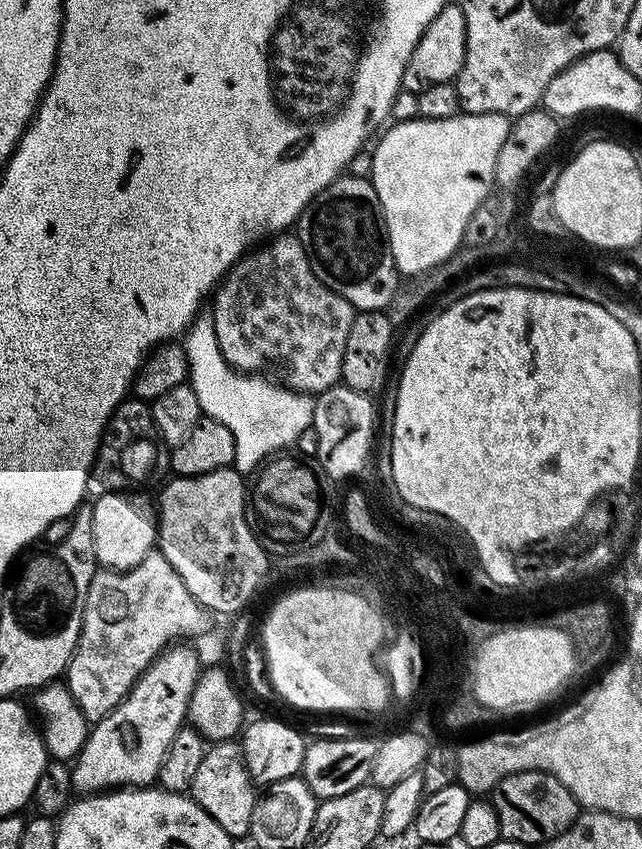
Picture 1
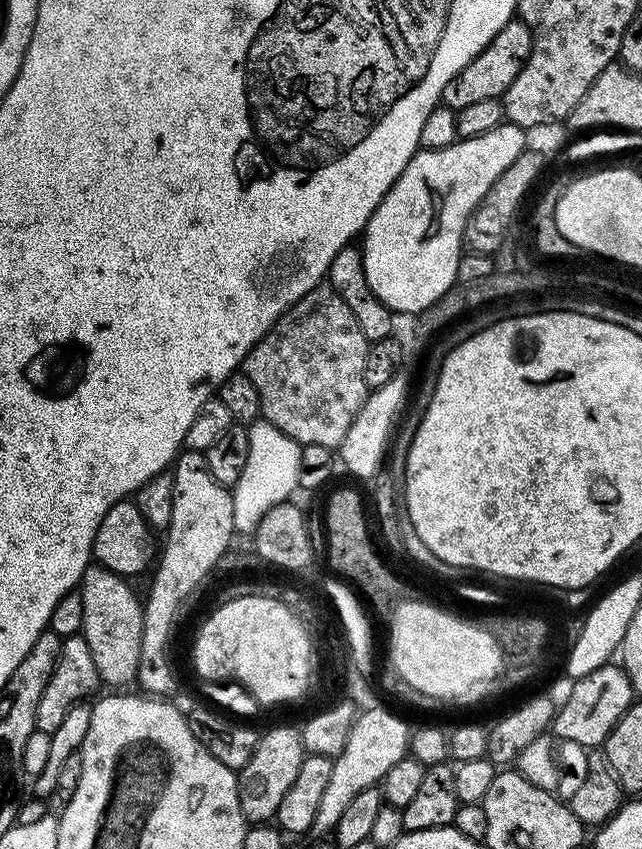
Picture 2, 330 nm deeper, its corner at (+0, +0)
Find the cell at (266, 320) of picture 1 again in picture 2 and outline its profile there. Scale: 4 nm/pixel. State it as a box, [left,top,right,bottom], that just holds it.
[242,291,370,450]

